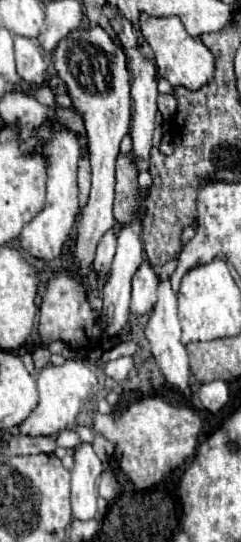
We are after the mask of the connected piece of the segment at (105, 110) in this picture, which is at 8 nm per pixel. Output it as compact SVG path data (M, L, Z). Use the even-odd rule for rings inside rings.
M100 26L72 30L62 38L54 50L54 68L66 84L74 110L82 116L88 132L88 152L92 166L92 190L90 200L78 222L78 238L74 242L74 268L76 274L86 278L96 254L100 238L116 224L112 214L114 200L114 162L120 152L122 138L130 132L132 122L132 96L130 96L130 72L126 68L126 56Z

